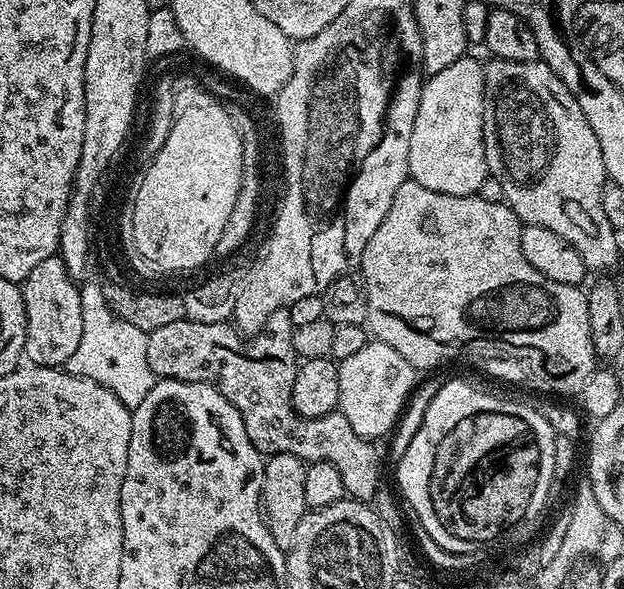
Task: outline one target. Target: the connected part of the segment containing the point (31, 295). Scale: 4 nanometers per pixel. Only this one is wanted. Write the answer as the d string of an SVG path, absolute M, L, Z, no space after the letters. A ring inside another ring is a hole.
M55 254L32 269L32 274L21 281L20 287L26 315L25 359L36 366L63 367L68 358L76 354L80 334L84 334L84 310L80 310L82 293L75 277L68 274L61 256Z

